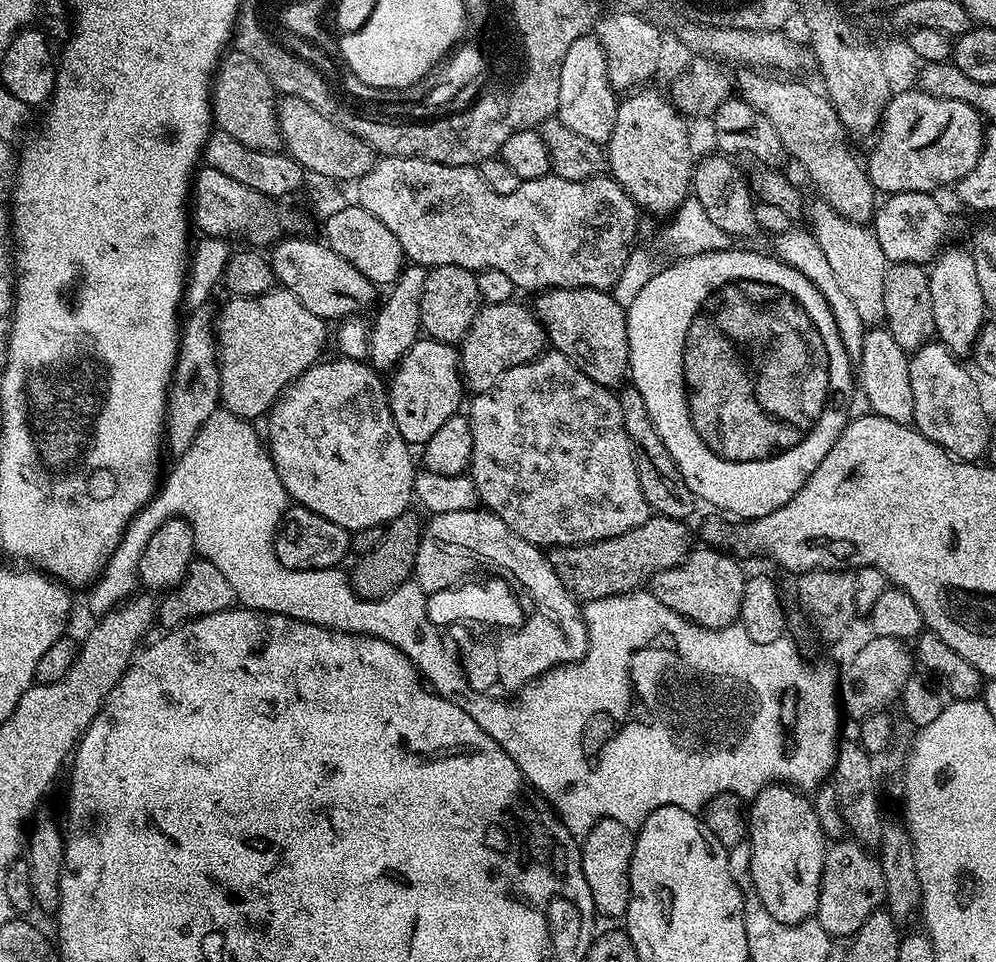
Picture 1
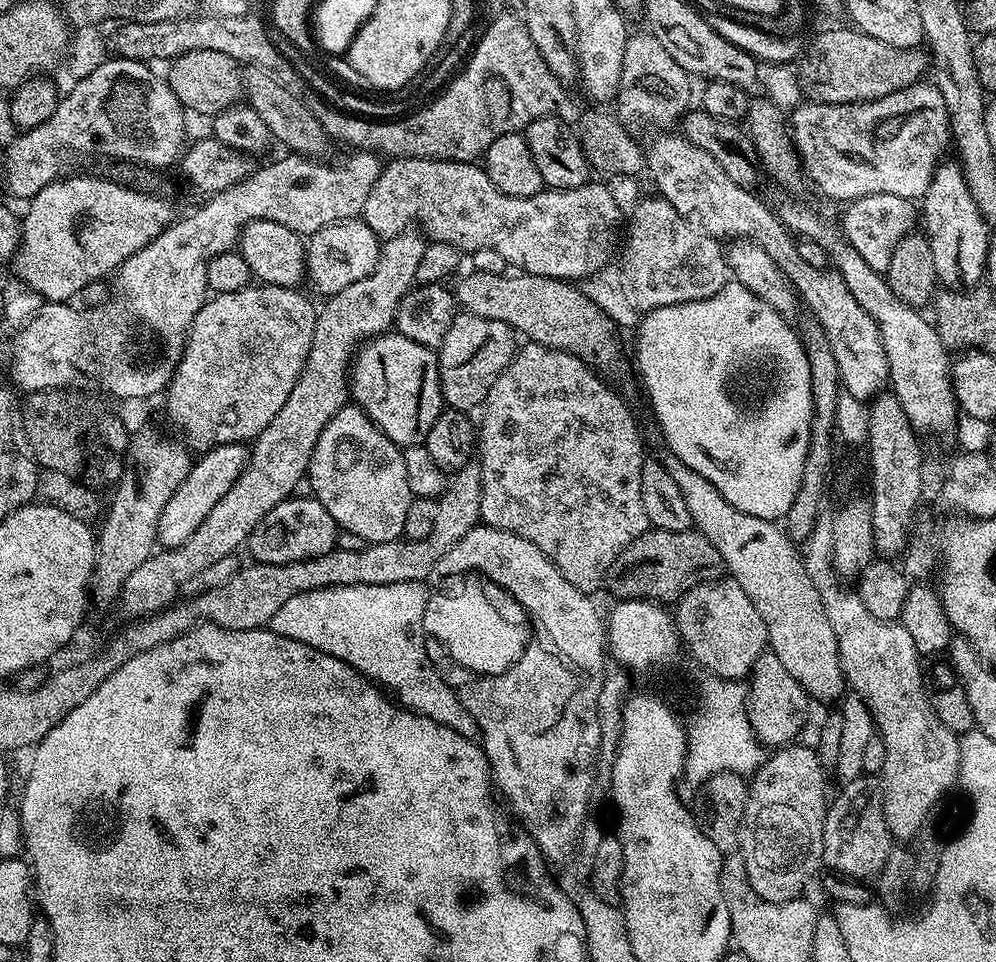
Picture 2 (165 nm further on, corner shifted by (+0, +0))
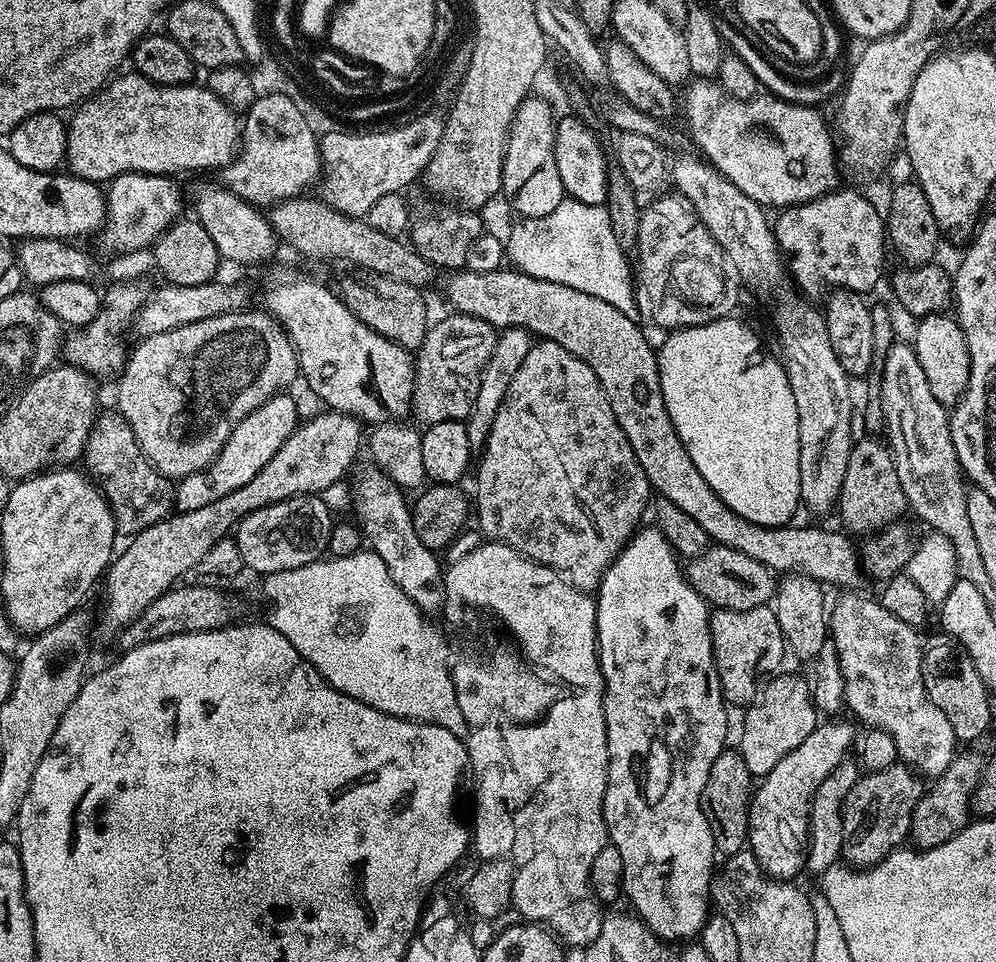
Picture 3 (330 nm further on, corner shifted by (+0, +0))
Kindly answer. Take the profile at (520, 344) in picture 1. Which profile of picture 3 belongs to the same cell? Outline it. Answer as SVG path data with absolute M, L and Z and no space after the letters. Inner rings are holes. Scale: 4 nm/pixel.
M451 314L445 320L431 325L424 339L424 344L418 349L415 357L416 377L412 391L412 412L424 419L425 425L446 422L447 420L467 421L470 410L478 394L478 382L482 378L482 370L490 358L496 345L497 329L482 318L474 318L463 314Z

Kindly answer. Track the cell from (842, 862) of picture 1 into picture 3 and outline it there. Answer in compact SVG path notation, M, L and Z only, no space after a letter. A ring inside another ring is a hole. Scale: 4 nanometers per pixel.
M903 762L894 763L886 770L864 772L850 794L846 794L842 822L843 859L854 868L871 868L897 851L909 839L914 806L925 791L925 781Z

